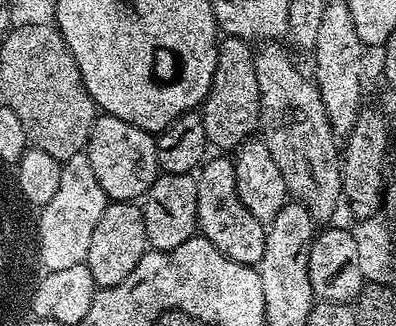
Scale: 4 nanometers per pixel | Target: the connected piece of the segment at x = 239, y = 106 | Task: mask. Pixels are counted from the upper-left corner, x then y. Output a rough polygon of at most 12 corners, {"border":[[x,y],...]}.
{"border":[[224,35],[201,105],[207,143],[238,150],[260,131],[255,52]]}

